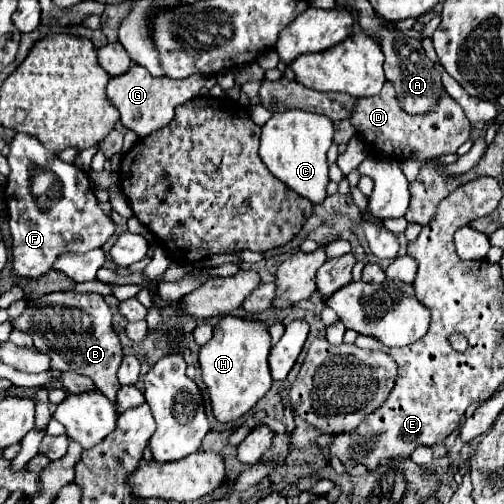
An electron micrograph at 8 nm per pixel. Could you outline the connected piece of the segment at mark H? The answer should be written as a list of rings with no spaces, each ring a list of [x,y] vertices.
[[[222,317],[214,327],[214,337],[200,347],[198,361],[202,381],[210,395],[212,413],[220,423],[230,423],[248,413],[270,389],[272,375],[268,367],[270,335],[260,321],[240,317]]]

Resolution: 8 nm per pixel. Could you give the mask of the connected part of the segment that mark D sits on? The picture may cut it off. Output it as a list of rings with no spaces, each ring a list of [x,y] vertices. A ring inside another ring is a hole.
[[[384,83],[376,97],[358,99],[356,111],[352,113],[352,123],[372,153],[382,153],[392,159],[430,159],[456,153],[456,149],[468,141],[472,129],[466,115],[460,111],[460,105],[454,99],[448,99],[446,93],[440,97],[440,103],[432,115],[408,115],[400,109],[392,83]]]

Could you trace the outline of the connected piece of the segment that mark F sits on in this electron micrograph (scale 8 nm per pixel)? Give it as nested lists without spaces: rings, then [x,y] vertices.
[[[16,135],[8,153],[10,175],[4,201],[10,219],[14,271],[26,279],[42,277],[64,251],[86,253],[102,247],[114,235],[112,217],[104,215],[86,171],[64,163],[38,139]]]

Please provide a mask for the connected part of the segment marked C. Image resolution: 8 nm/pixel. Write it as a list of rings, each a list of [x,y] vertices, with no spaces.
[[[284,111],[274,113],[262,127],[260,141],[260,159],[272,171],[276,179],[280,179],[290,191],[308,199],[310,203],[322,203],[328,193],[328,161],[326,151],[332,145],[332,121],[324,119],[324,115],[306,113],[306,111]]]

